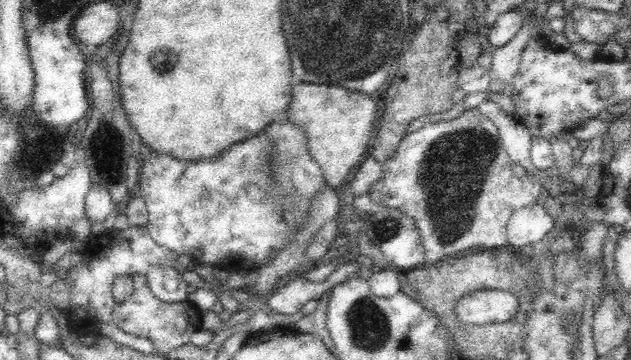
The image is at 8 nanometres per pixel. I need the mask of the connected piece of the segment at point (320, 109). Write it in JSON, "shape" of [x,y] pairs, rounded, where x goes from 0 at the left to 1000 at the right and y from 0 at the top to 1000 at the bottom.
{"shape":[[[475,219],[469,228],[463,244],[463,283],[458,289],[458,297],[448,311],[447,325],[455,331],[463,350],[469,350],[475,367],[482,367],[482,378],[488,383],[488,417],[491,417],[491,431],[494,433],[494,444],[501,447],[501,456],[512,472],[512,486],[517,503],[517,511],[526,522],[545,519],[550,508],[550,500],[555,494],[558,472],[561,464],[567,461],[571,453],[571,442],[574,442],[574,431],[583,417],[583,392],[586,392],[586,381],[590,378],[593,339],[596,336],[596,311],[597,311],[597,286],[593,286],[593,275],[596,269],[586,269],[583,264],[577,264],[577,258],[555,253],[553,247],[544,242],[532,242],[532,236],[504,236],[504,231],[488,231],[479,225]]]}

